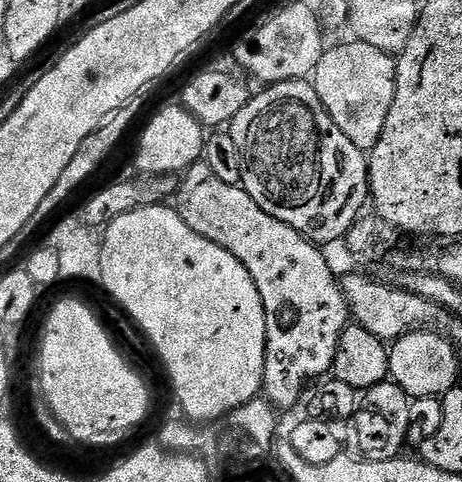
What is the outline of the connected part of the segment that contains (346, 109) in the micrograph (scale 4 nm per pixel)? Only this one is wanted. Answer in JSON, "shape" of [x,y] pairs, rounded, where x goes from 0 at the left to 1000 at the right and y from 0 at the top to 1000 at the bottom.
{"shape":[[[771,79],[758,83],[758,91],[714,98],[697,112],[673,172],[734,270],[742,270],[773,307],[803,311],[829,278],[838,237],[846,237],[859,176],[859,129],[848,114],[812,95],[794,95]]]}

